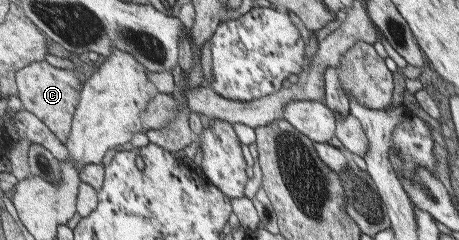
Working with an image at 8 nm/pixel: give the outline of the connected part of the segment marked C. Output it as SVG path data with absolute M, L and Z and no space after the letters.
M47 61L33 63L17 72L19 96L24 109L40 117L64 144L71 136L73 119L84 88L84 82L79 81L77 75L78 71L75 69L57 68Z

